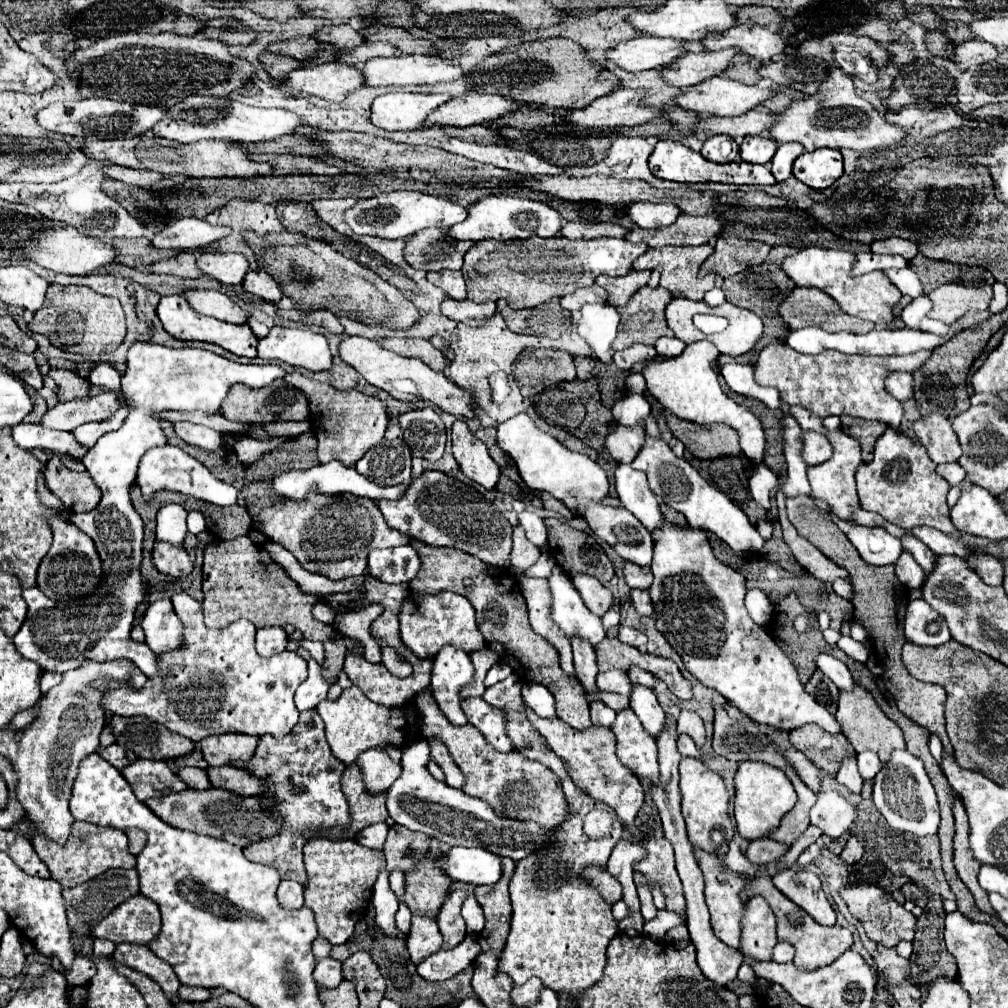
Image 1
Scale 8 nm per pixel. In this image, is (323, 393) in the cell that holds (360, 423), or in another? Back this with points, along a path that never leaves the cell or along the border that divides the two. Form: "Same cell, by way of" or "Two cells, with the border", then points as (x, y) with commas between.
Same cell, by way of (335, 417)

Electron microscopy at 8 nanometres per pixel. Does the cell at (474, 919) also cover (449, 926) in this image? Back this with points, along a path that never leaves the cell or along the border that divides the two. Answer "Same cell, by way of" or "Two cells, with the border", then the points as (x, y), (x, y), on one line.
Two cells, with the border (449, 892), (463, 890), (467, 893), (467, 898), (461, 907), (461, 915), (465, 920), (467, 935)

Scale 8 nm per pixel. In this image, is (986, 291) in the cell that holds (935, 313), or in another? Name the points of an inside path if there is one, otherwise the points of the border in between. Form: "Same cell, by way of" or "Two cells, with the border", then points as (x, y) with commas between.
Same cell, by way of (959, 297)

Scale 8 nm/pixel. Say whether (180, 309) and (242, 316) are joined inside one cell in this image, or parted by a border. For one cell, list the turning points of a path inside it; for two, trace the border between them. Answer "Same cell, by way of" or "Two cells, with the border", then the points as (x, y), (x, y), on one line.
Two cells, with the border (184, 295), (188, 299), (188, 304), (200, 314), (205, 314), (224, 322), (231, 322), (232, 324), (249, 323)

